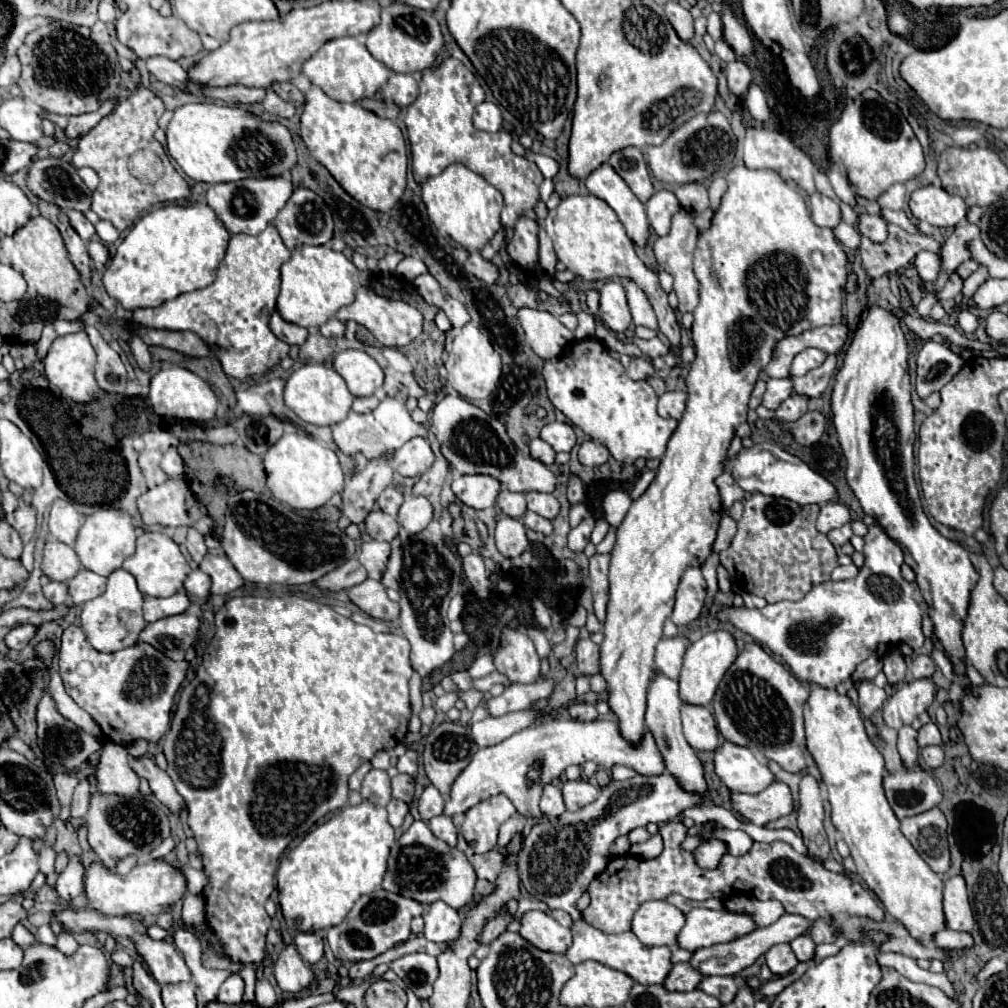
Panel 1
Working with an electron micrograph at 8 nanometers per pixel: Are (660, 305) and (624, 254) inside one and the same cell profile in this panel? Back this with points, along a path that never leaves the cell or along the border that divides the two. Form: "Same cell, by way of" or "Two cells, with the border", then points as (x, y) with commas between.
Same cell, by way of (642, 278)

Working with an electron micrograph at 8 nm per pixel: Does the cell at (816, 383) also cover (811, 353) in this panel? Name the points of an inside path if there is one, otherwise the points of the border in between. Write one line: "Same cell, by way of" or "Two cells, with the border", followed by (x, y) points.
Two cells, with the border (792, 378), (806, 375), (809, 371), (815, 369), (815, 367), (820, 367), (821, 363), (823, 363), (823, 361), (826, 359), (826, 354)

